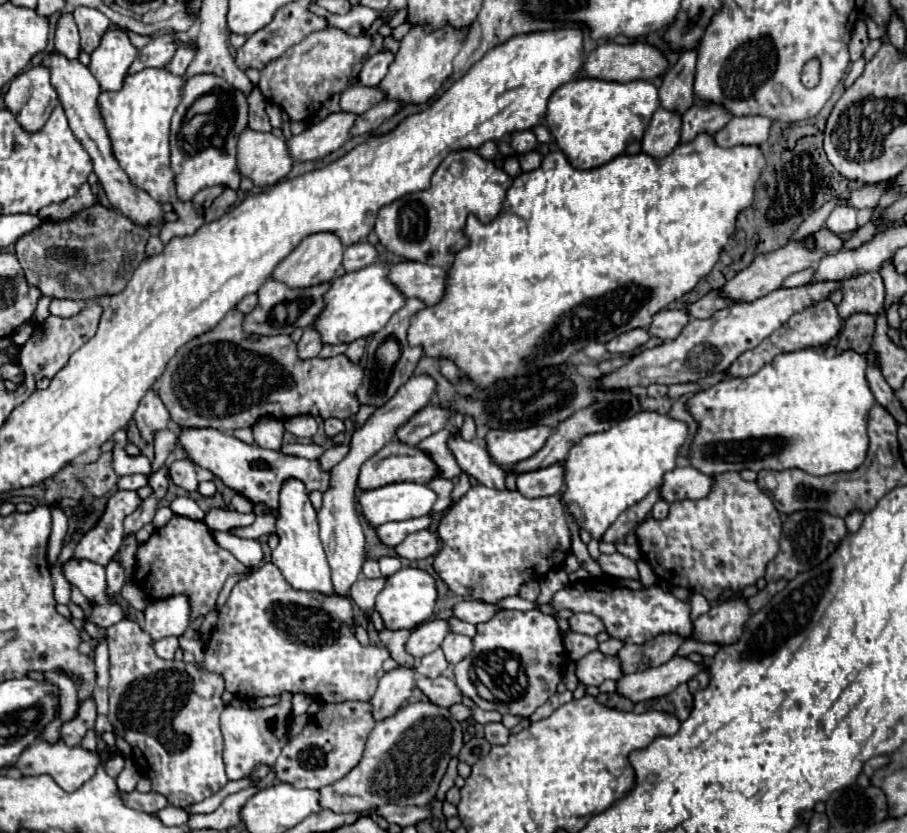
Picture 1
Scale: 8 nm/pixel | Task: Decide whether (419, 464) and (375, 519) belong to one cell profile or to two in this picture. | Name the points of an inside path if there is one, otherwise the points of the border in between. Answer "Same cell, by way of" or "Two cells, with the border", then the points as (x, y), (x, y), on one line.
Two cells, with the border (359, 492), (367, 490), (376, 490), (377, 488), (387, 486), (387, 484), (394, 484), (397, 482), (414, 482), (417, 484), (427, 485)

